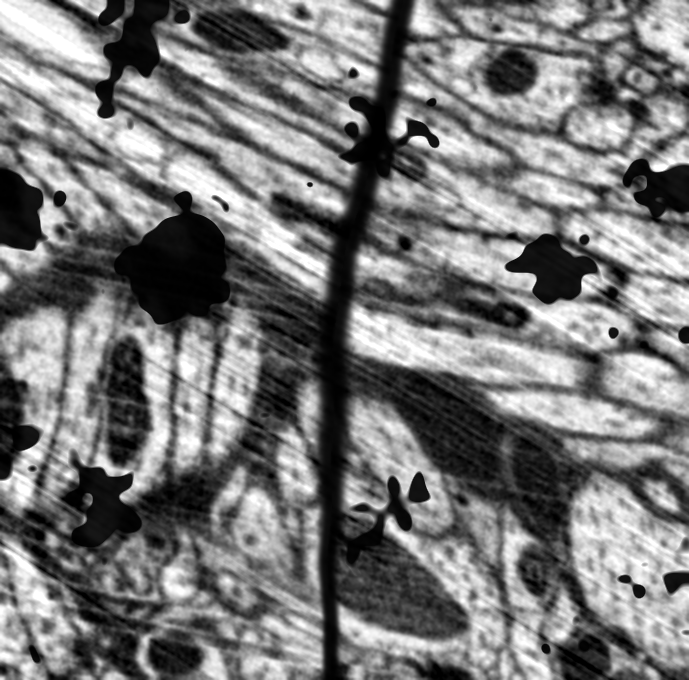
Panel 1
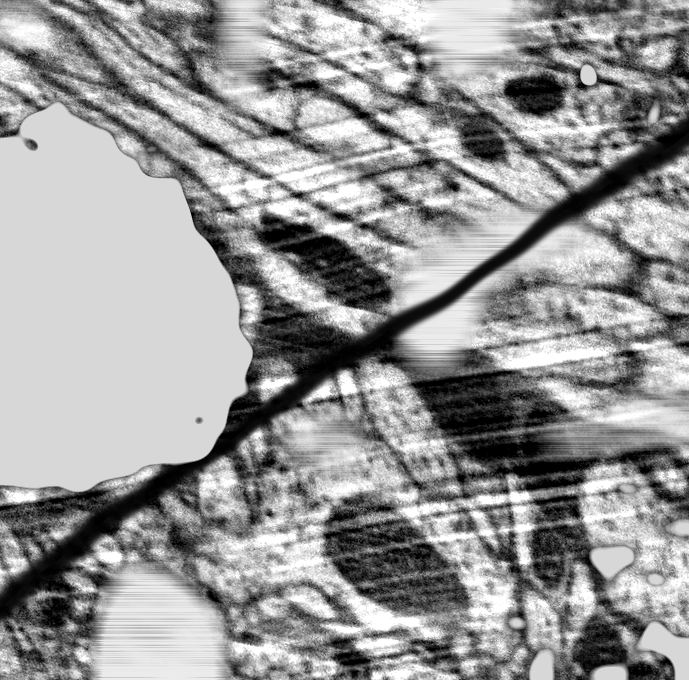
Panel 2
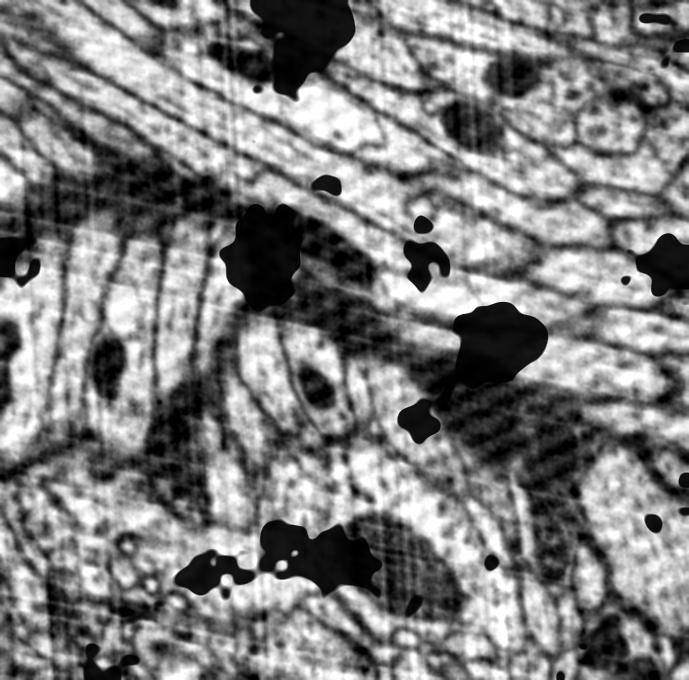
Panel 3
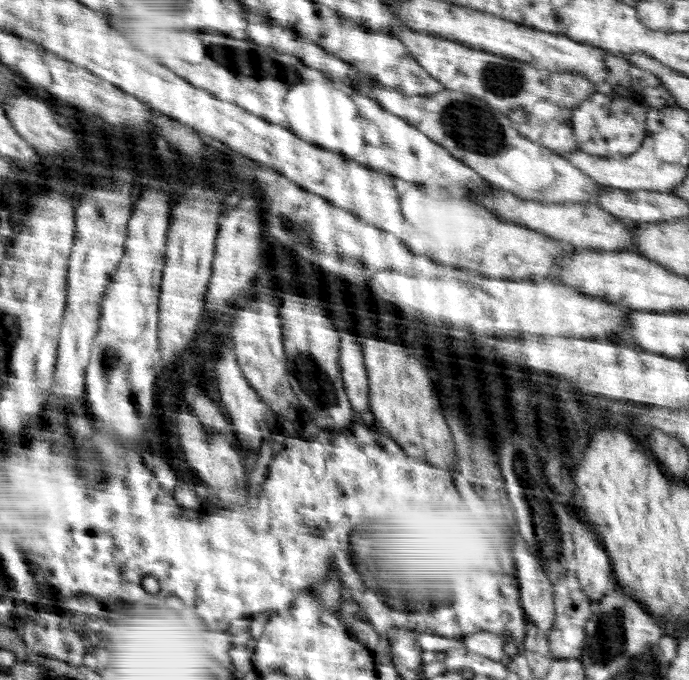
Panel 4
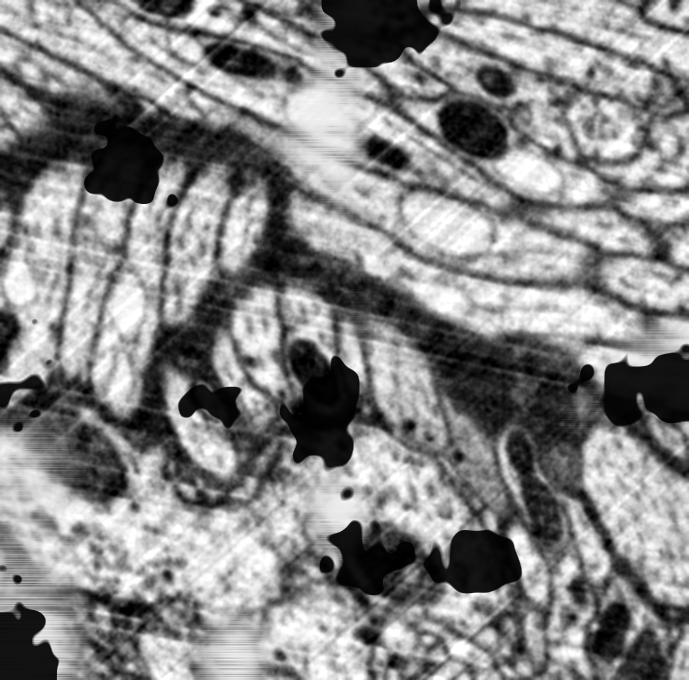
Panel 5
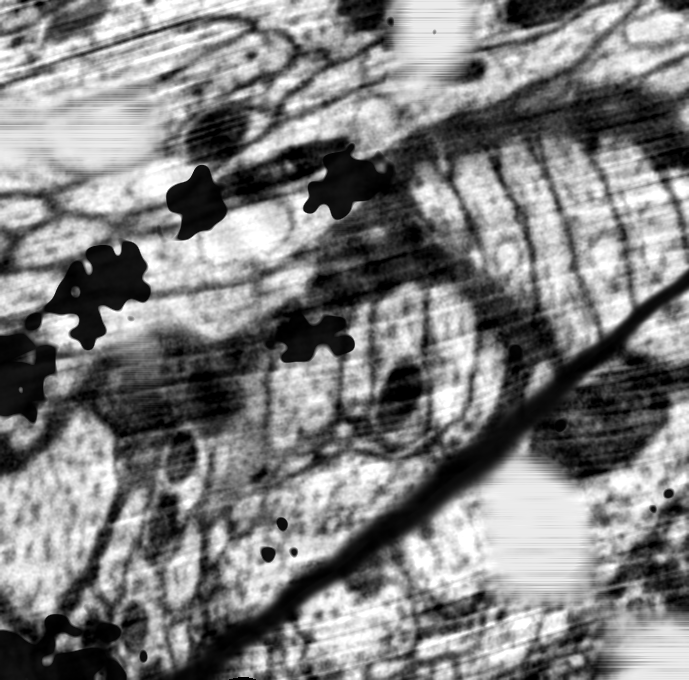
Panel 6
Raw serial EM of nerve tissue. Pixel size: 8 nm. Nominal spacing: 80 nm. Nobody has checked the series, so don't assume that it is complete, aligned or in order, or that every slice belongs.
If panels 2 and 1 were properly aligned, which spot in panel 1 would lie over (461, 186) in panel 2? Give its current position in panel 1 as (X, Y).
(425, 171)

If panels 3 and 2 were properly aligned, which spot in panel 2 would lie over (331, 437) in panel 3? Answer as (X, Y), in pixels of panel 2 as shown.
(317, 418)

